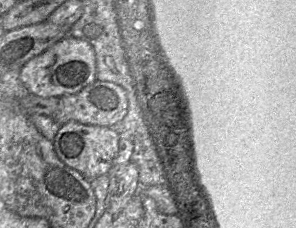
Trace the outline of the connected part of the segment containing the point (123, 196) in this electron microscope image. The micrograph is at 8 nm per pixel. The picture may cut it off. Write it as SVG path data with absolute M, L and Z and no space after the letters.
M132 161L115 164L108 175L114 176L117 181L117 189L111 198L108 210L120 212L129 200L140 191L138 168Z

